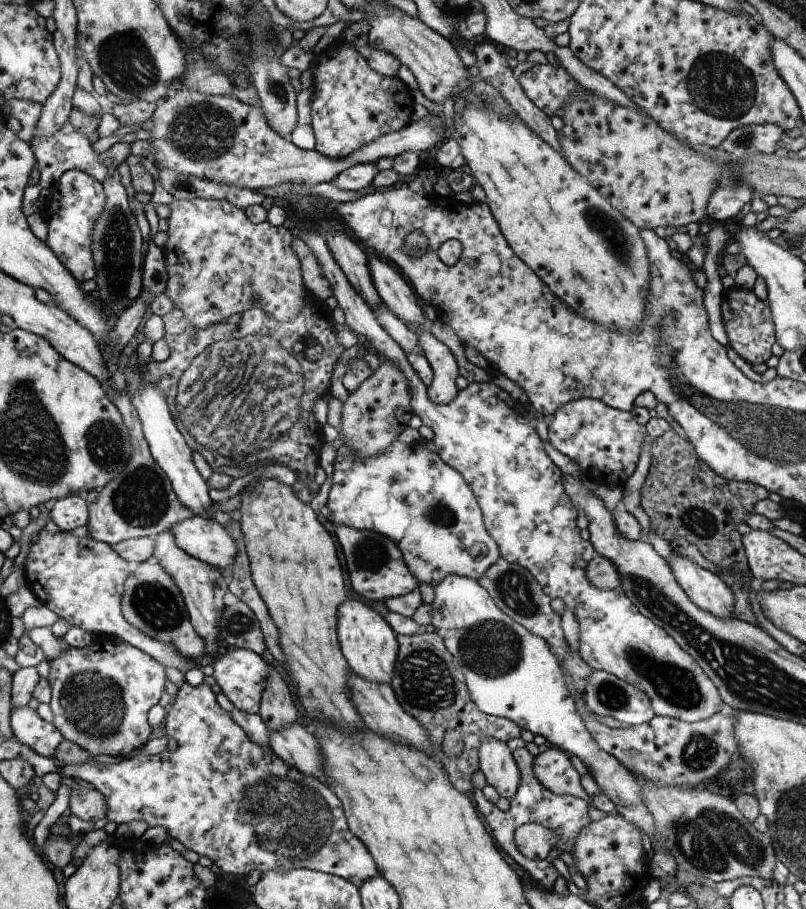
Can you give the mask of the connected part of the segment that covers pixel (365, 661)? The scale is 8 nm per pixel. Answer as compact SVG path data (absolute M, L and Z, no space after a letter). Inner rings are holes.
M347 598L338 610L338 636L343 654L354 674L375 683L391 684L400 650L394 630L383 616L360 600Z

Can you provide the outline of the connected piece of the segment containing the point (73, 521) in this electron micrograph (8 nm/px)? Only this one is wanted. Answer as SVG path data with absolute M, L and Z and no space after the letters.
M70 495L50 505L49 516L62 531L70 532L89 521L89 504L78 495Z

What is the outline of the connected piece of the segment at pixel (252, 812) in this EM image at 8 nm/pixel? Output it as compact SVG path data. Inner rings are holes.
M186 682L179 688L178 695L168 700L166 705L167 712L162 724L165 725L167 735L172 736L172 738L176 740L176 750L166 750L157 755L140 753L129 759L109 759L98 763L88 762L79 765L65 765L60 767L59 775L62 778L67 776L73 777L81 783L94 787L105 796L107 800L105 817L108 818L110 825L117 826L120 823L132 822L132 820L144 820L150 827L162 826L162 828L166 828L170 838L179 840L184 844L186 849L194 850L199 856L207 856L210 858L216 871L222 870L226 872L226 874L238 874L240 877L248 875L252 870L260 870L260 872L263 873L269 870L289 871L290 869L310 869L312 871L322 871L323 873L338 875L340 878L346 879L348 882L354 883L354 886L360 888L366 881L380 875L373 855L370 854L365 843L350 830L343 802L338 798L338 795L334 794L334 791L328 784L310 775L302 774L302 771L286 764L270 747L261 747L255 743L253 739L246 734L244 728L231 717L231 714L218 705L214 688L205 683L192 686Z

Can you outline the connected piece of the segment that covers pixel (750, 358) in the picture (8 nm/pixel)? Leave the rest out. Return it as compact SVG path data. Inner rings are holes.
M734 287L723 294L721 309L731 348L750 364L765 363L773 355L772 348L777 342L769 303L756 298L754 292L748 292L748 289Z

